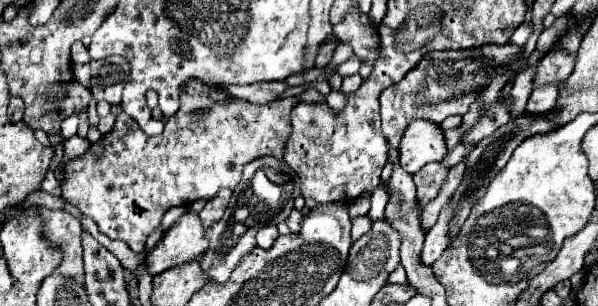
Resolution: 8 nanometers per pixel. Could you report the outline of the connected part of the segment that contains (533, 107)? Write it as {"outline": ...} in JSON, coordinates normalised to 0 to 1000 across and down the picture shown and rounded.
{"outline":[[[915,278],[905,291],[895,291],[891,310],[881,330],[881,356],[885,376],[905,376],[905,369],[918,369],[925,363],[928,337],[931,337],[931,278]]]}

